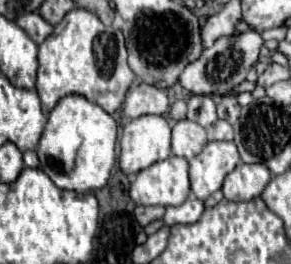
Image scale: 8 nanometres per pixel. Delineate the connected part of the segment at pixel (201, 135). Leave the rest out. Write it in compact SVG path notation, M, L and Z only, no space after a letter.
M179 120L173 126L171 136L171 150L175 156L181 156L187 160L187 178L189 178L189 160L197 156L209 142L233 142L235 144L235 129L233 128L233 140L209 140L207 128L191 122L191 120Z

